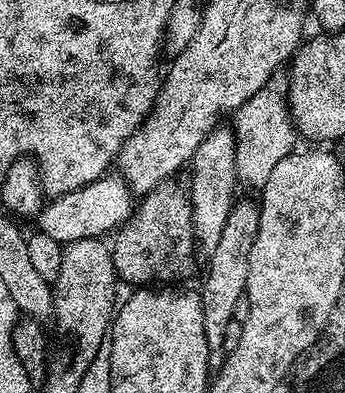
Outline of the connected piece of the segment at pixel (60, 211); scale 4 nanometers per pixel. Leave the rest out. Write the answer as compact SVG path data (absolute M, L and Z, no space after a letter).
M108 173L103 178L93 181L76 191L54 196L38 212L38 230L44 231L53 241L64 245L78 239L94 239L106 236L126 223L133 210L133 192L122 178Z

